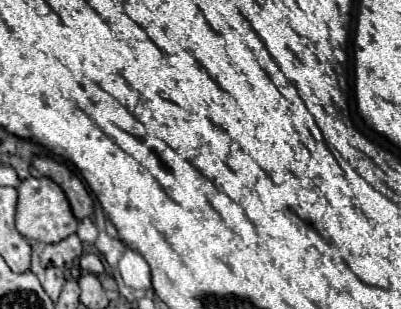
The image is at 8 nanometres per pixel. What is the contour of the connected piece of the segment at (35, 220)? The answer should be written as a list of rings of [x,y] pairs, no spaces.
[[[28,176],[18,186],[18,210],[16,210],[16,230],[28,238],[38,240],[44,244],[56,244],[62,238],[76,232],[78,220],[74,218],[70,204],[58,184],[54,184],[50,178],[34,178]]]

